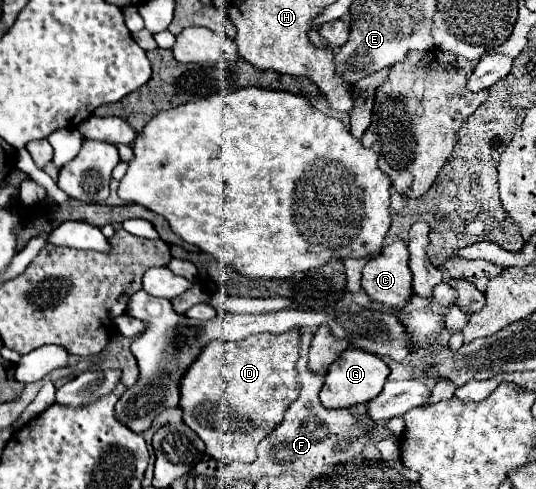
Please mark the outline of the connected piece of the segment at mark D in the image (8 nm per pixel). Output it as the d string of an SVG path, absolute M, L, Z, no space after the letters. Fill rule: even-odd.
M288 330L278 336L254 334L235 342L214 340L200 350L198 358L180 380L178 406L182 408L184 424L204 440L210 456L220 462L256 460L258 442L282 422L286 408L298 398L298 350L298 330ZM204 406L206 410L208 406L224 406L228 418L222 418L222 414L208 414Z

